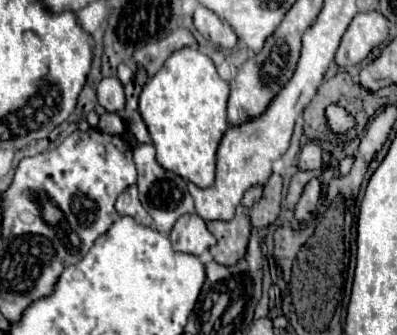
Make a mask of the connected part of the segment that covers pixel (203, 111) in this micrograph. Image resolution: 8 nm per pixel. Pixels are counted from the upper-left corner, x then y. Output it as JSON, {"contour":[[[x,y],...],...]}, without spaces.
{"contour":[[[196,47],[174,51],[160,71],[148,79],[140,93],[140,115],[156,147],[156,161],[166,171],[198,187],[210,187],[214,183],[216,147],[228,129],[228,91],[230,87],[218,77],[212,59]]]}

